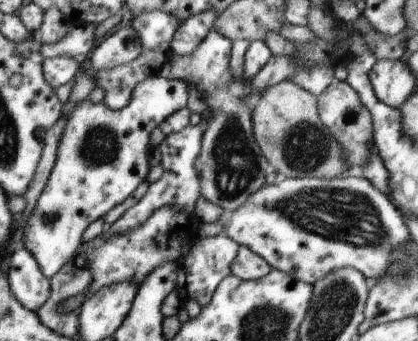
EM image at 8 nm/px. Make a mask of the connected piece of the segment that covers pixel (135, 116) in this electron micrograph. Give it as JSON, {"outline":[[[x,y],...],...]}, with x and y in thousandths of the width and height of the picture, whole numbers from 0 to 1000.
{"outline":[[[380,217],[347,226],[328,240],[309,273],[311,287],[299,320],[273,323],[249,296],[194,296],[170,326],[160,378],[151,390],[136,478],[60,672],[55,672],[57,727],[72,730],[96,771],[105,804],[122,821],[144,801],[160,771],[175,765],[194,736],[201,683],[232,645],[246,642],[273,607],[287,604],[325,548],[347,525],[356,501],[356,396],[364,378],[419,326],[443,317],[450,296],[445,243],[421,232],[395,232]]]}

